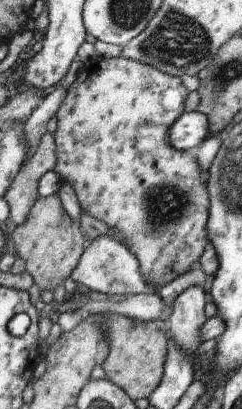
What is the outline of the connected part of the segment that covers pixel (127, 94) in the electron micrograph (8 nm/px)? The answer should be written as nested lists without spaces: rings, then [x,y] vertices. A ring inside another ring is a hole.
[[[96,56],[81,65],[77,65],[69,79],[68,91],[66,91],[66,95],[62,99],[62,105],[56,111],[56,129],[54,129],[53,135],[56,163],[53,171],[58,175],[59,183],[66,181],[72,187],[79,207],[82,207],[90,217],[102,221],[104,225],[110,227],[110,231],[114,231],[114,235],[118,235],[118,239],[122,239],[122,244],[138,259],[138,267],[140,267],[140,272],[144,275],[144,279],[158,292],[161,287],[176,279],[178,275],[196,268],[197,259],[201,251],[206,247],[206,243],[209,242],[205,226],[209,205],[208,194],[206,182],[203,180],[203,175],[200,175],[200,169],[198,169],[198,163],[196,163],[195,149],[176,151],[166,141],[166,129],[170,129],[174,119],[178,119],[184,111],[184,99],[186,99],[186,95],[189,92],[182,86],[178,78],[167,75],[150,65],[132,61],[132,59],[126,59],[122,56],[108,59]]]

